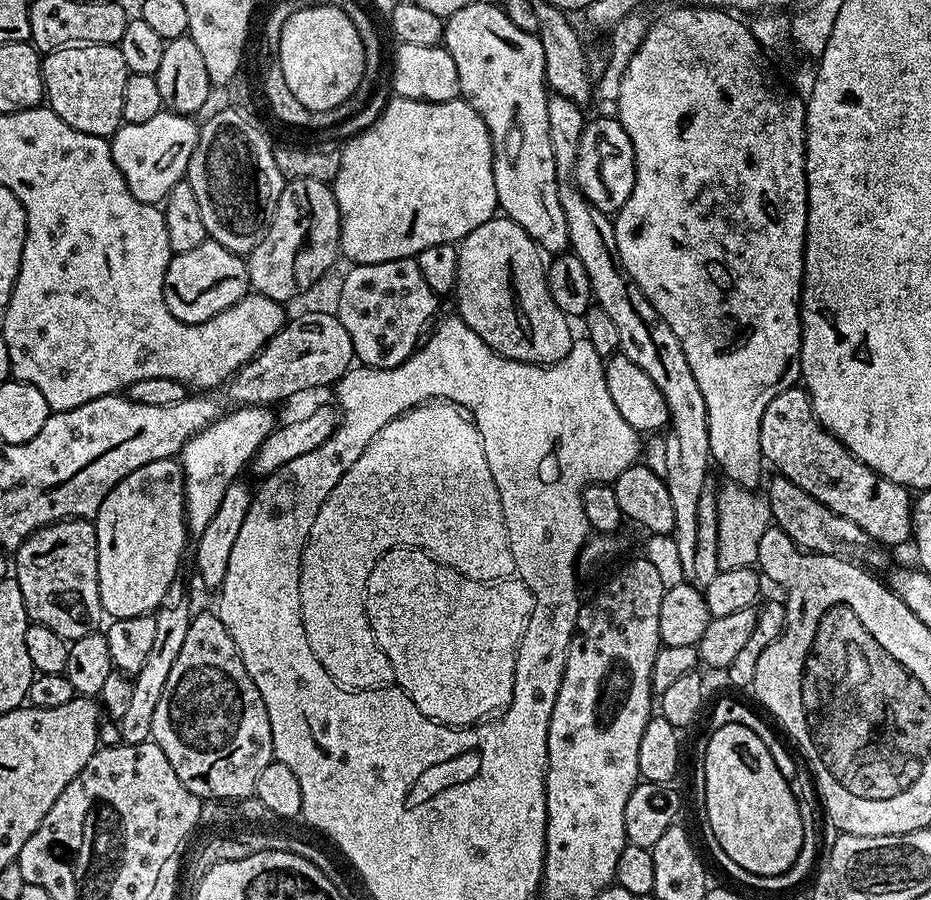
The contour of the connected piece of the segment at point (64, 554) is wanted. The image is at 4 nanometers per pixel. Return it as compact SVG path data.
M91 519L59 520L27 536L14 552L14 578L22 590L29 621L54 630L69 642L101 627L100 619L106 613L98 594L96 525Z

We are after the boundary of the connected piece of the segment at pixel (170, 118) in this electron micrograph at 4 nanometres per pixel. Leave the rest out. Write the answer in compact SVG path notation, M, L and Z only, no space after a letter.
M162 110L154 114L154 118L146 118L146 122L121 123L112 133L112 161L118 166L122 178L126 178L129 194L138 198L138 202L159 205L167 201L185 179L188 163L196 149L198 124L194 121L192 116Z

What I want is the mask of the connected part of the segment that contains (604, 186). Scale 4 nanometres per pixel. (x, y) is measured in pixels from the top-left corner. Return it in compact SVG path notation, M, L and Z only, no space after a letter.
M600 116L597 120L589 119L584 126L580 139L580 159L578 161L578 187L584 197L600 212L615 214L630 198L630 190L634 190L636 163L634 162L634 146L620 125L619 119Z

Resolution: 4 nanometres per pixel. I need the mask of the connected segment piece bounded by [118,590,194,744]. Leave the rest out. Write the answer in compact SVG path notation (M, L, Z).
M179 590L168 593L160 607L154 613L154 643L150 649L150 655L138 670L134 678L134 695L128 707L128 712L118 721L120 733L125 744L147 744L152 735L152 723L154 722L154 709L158 707L158 698L162 698L162 689L166 686L166 678L170 678L170 670L186 643L186 633L190 631L194 608L188 605L188 600Z

